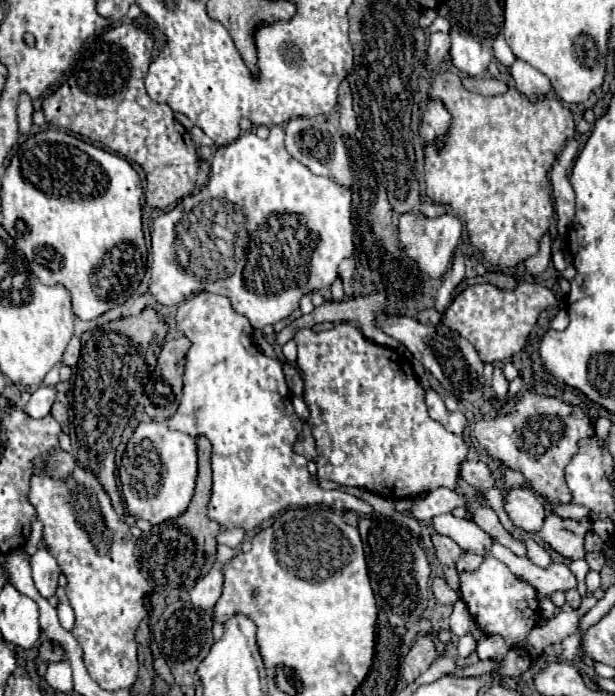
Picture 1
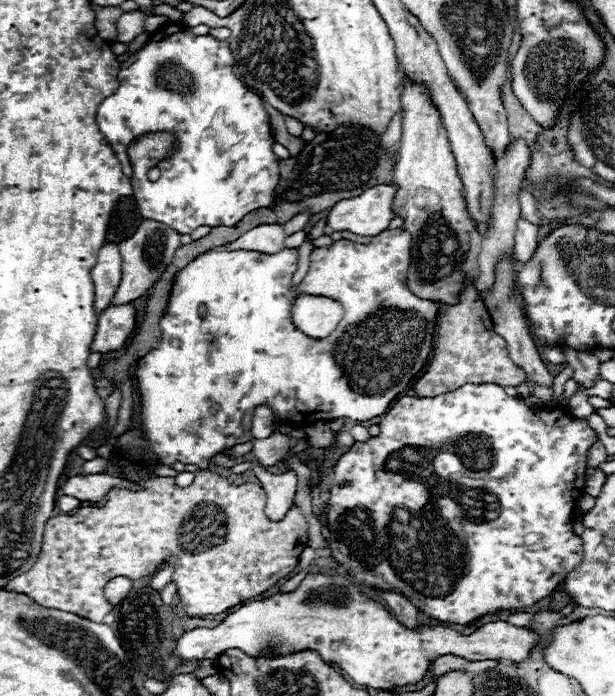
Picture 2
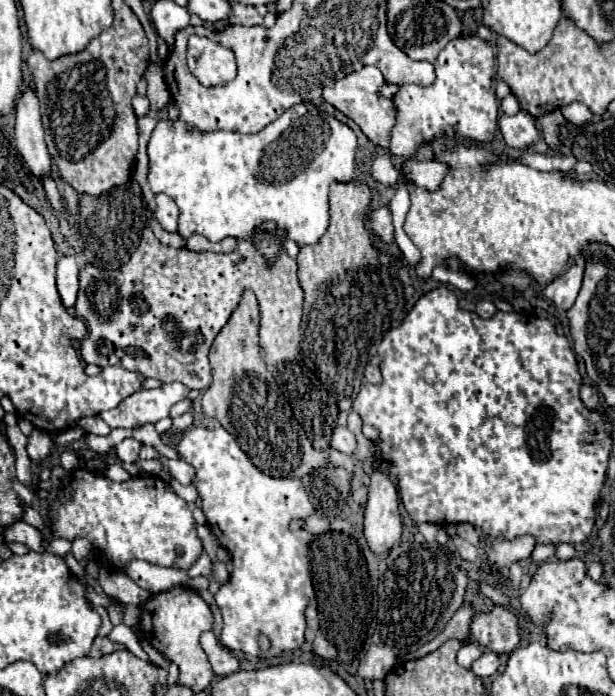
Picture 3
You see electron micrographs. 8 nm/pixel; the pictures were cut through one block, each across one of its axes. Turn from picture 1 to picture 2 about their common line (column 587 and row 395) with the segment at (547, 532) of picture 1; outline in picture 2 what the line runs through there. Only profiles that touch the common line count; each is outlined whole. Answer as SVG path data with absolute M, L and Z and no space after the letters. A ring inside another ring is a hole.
M502 260L498 266L496 266L496 284L494 284L494 290L492 294L486 296L486 306L492 314L492 320L494 320L494 330L506 340L508 344L508 354L510 354L510 360L520 366L524 372L526 372L526 382L518 384L516 390L518 390L518 396L520 398L528 398L532 396L532 386L534 384L544 384L544 386L552 386L554 382L554 376L546 370L538 350L536 350L536 344L534 344L534 338L530 334L530 328L528 328L528 320L522 312L522 306L518 304L514 292L512 292L512 286L514 286L514 264L510 264L508 260Z

